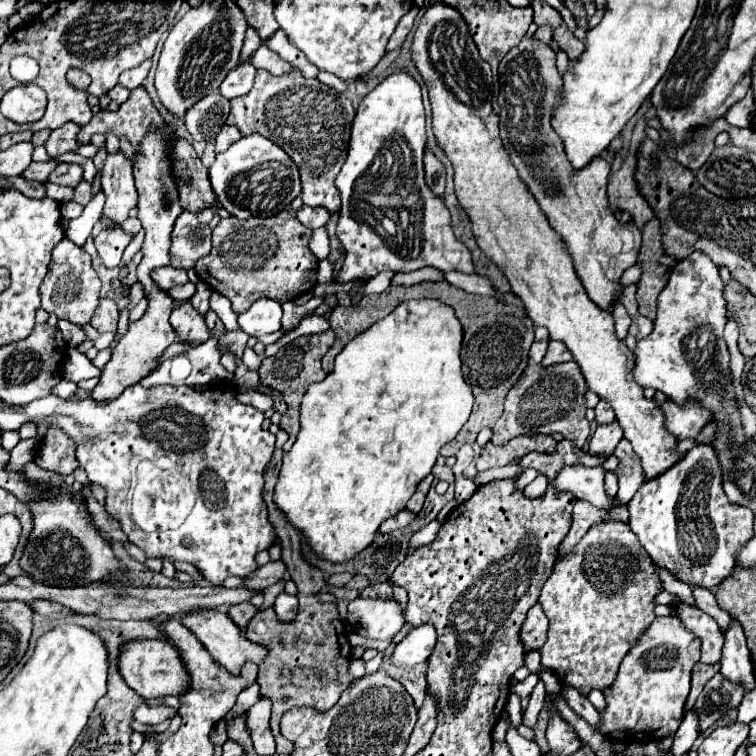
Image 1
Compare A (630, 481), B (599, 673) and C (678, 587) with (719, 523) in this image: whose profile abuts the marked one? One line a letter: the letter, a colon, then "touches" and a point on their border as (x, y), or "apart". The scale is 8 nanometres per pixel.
A: touches (635, 492)
B: touches (639, 542)
C: touches (673, 574)

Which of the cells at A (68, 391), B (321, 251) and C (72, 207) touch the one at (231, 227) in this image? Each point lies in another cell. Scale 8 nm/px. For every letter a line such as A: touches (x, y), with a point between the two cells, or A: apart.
A: apart
B: touches (309, 246)
C: apart

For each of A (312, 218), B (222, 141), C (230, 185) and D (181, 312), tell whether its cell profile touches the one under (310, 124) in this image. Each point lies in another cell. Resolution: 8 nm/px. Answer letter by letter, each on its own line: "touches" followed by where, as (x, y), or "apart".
A: touches (317, 206)
B: touches (236, 127)
C: touches (285, 151)
D: apart

